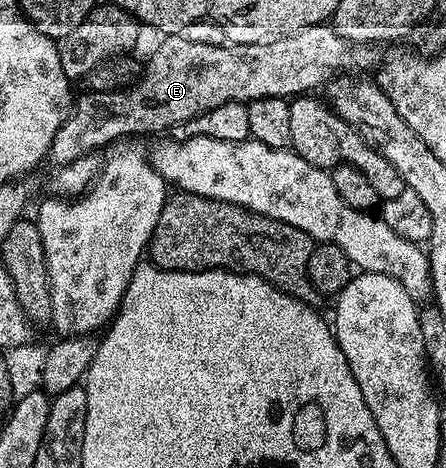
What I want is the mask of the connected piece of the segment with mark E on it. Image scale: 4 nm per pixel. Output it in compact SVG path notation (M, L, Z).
M330 23L310 24L293 36L283 36L268 44L237 44L222 48L219 44L202 44L190 40L187 34L167 34L155 48L151 61L142 69L141 78L130 88L118 92L87 92L74 101L67 121L57 130L49 155L52 165L58 166L73 162L82 156L94 153L97 149L119 140L122 136L151 136L154 132L170 133L179 124L189 122L225 102L250 104L257 98L294 98L314 93L314 88L322 89L330 85L340 74L367 74L378 69L381 63L380 49L374 44L355 44L341 38Z

